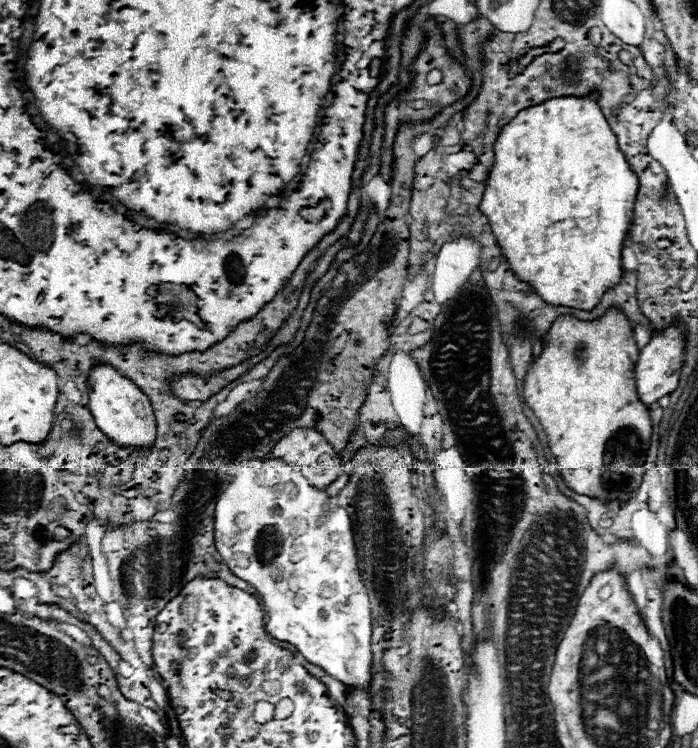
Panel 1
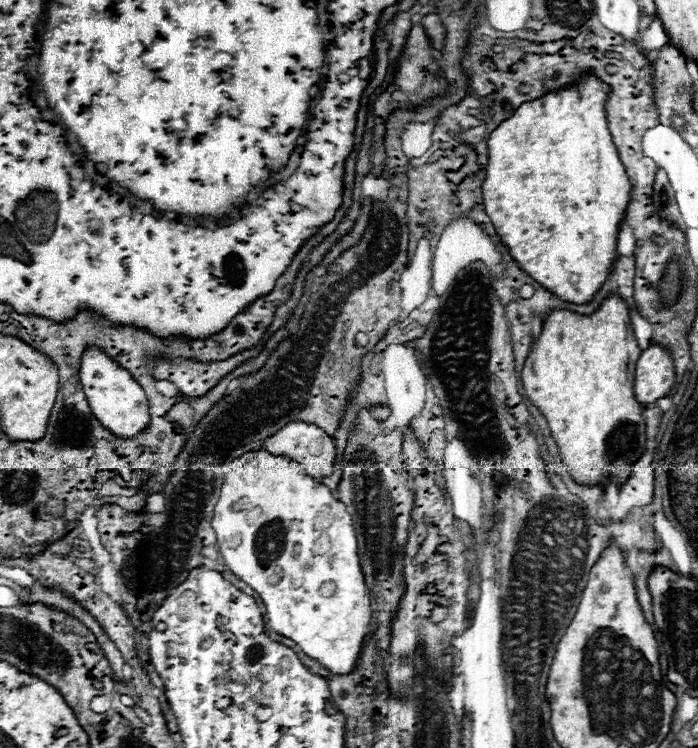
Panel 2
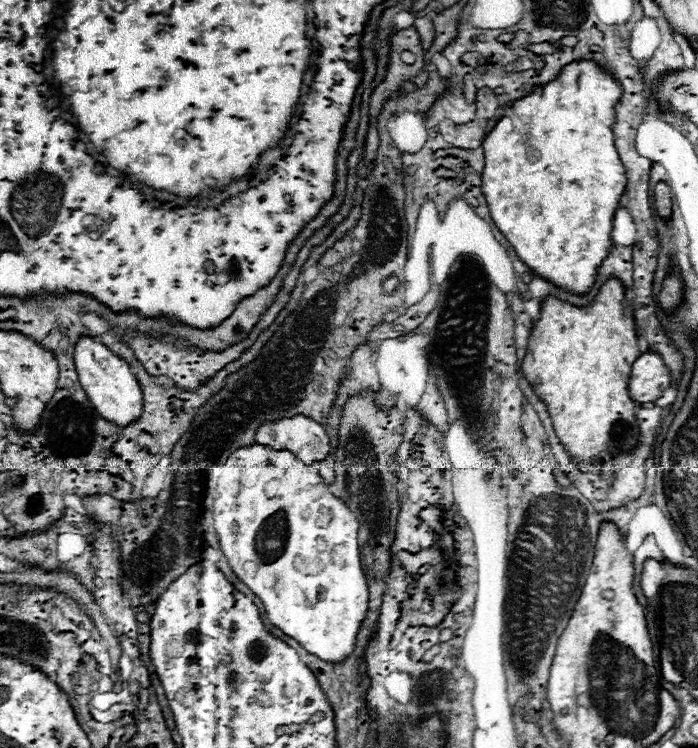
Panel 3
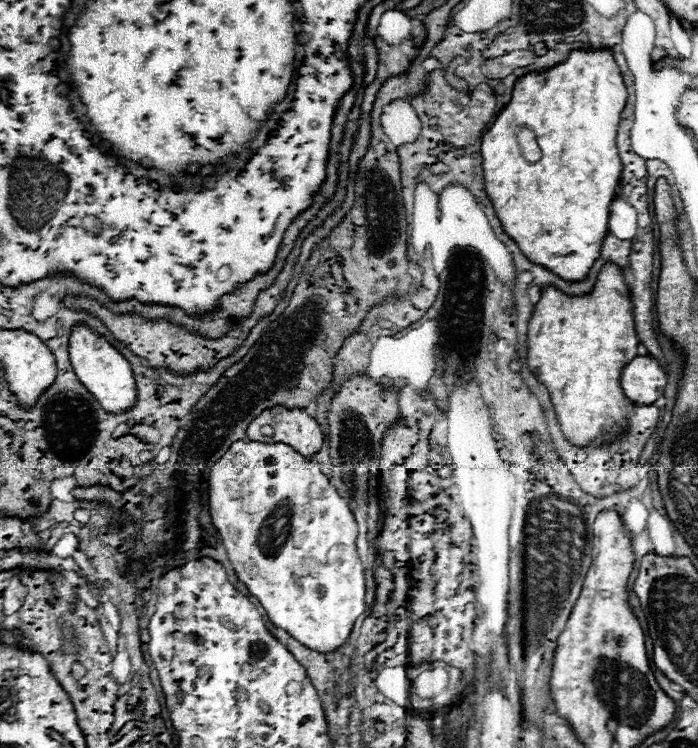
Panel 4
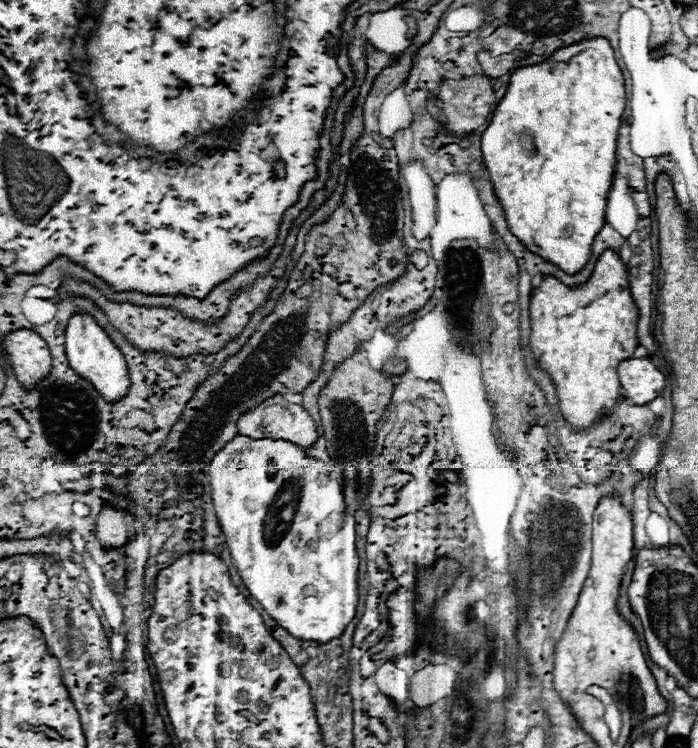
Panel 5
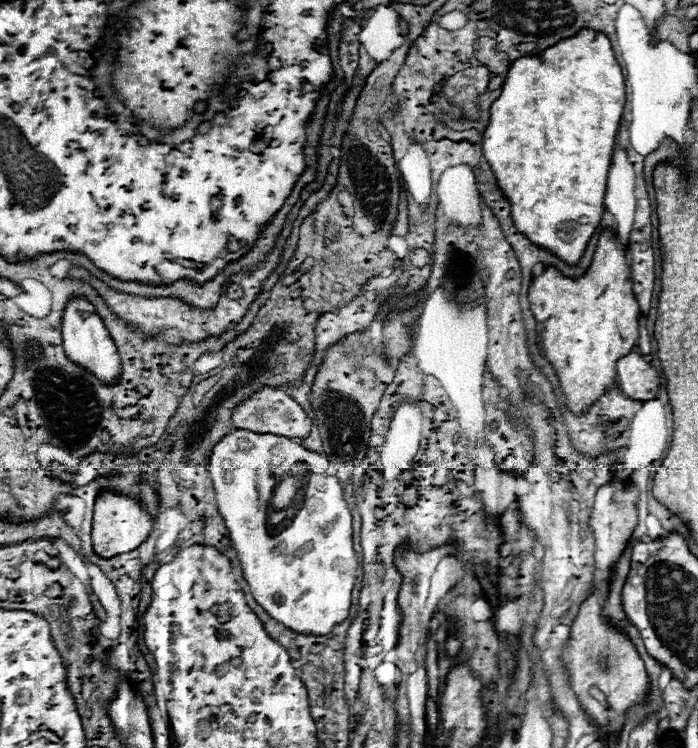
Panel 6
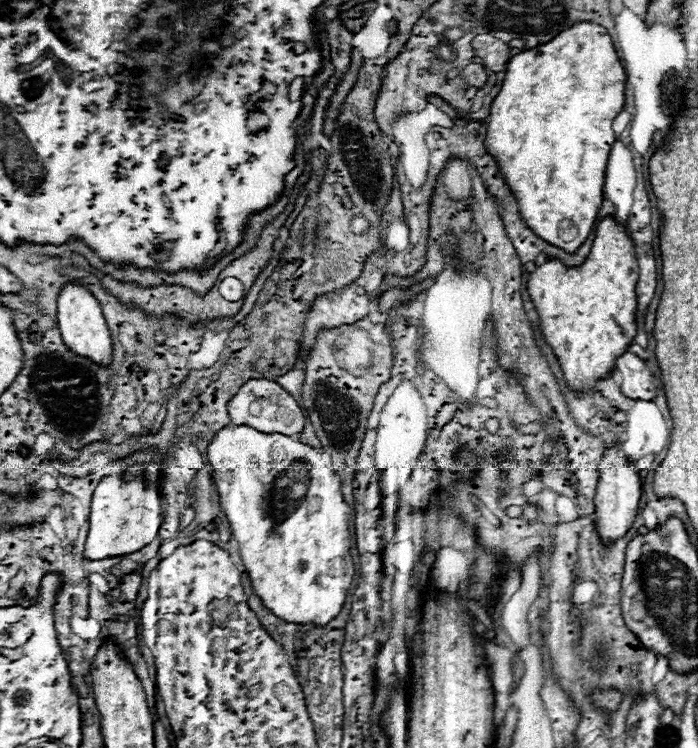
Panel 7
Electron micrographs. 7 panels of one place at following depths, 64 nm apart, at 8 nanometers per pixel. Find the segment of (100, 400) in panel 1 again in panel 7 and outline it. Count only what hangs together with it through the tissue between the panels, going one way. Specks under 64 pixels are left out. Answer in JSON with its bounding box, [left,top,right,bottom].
[56,282,112,364]

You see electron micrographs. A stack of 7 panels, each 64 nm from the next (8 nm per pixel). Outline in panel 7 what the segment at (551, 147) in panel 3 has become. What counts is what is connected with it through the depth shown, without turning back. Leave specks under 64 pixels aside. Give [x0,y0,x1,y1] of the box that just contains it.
[484,22,626,252]

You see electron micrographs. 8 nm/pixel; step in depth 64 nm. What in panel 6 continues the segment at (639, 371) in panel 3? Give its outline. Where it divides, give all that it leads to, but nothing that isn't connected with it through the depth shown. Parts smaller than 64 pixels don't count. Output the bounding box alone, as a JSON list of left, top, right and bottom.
[616,352,658,400]

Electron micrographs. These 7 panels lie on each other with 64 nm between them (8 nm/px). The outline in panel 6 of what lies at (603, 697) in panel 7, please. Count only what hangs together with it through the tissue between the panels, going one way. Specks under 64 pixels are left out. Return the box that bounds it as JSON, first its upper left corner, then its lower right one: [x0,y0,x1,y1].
[564,596,648,730]

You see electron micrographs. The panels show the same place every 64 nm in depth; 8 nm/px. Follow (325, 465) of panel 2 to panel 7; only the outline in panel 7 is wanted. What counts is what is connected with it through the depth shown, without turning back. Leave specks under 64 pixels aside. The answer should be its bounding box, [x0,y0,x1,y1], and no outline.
[226,378,304,436]

